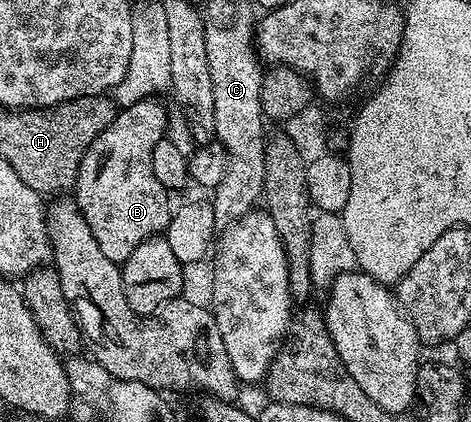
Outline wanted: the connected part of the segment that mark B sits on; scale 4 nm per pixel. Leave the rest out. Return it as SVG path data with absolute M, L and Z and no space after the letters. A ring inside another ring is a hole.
M155 97L139 100L116 114L113 125L101 132L93 145L89 145L73 188L74 201L85 217L101 253L105 253L109 261L120 265L127 260L129 253L133 253L133 249L137 249L137 245L141 245L141 241L154 239L160 233L166 232L167 223L171 220L173 203L167 200L168 188L163 187L157 177L153 177L151 164L153 145L157 145L157 141L166 136L169 116L168 109L163 108L157 100L159 99Z

